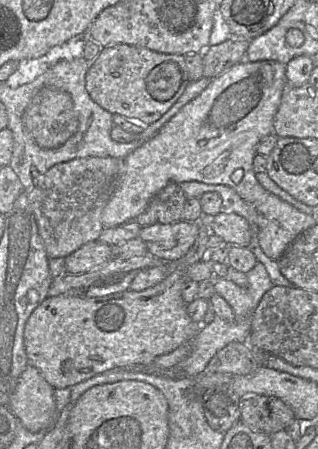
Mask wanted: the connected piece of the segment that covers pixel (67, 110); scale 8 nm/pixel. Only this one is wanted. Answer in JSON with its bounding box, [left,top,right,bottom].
[22,88,79,148]

